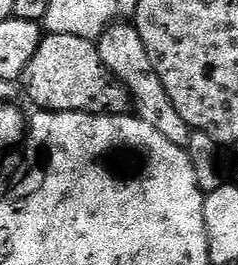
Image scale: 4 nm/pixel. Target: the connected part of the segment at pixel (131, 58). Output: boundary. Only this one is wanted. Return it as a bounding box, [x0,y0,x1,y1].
[98,23,194,146]

